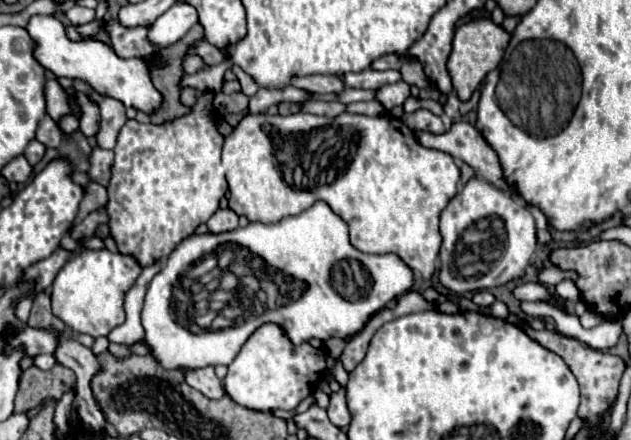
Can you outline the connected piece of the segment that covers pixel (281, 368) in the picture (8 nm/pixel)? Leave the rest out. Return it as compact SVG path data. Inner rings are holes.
M265 323L247 339L235 361L229 365L223 387L227 395L241 407L255 411L295 411L297 405L319 385L325 369L323 349L315 349L309 343L293 345L279 325Z

